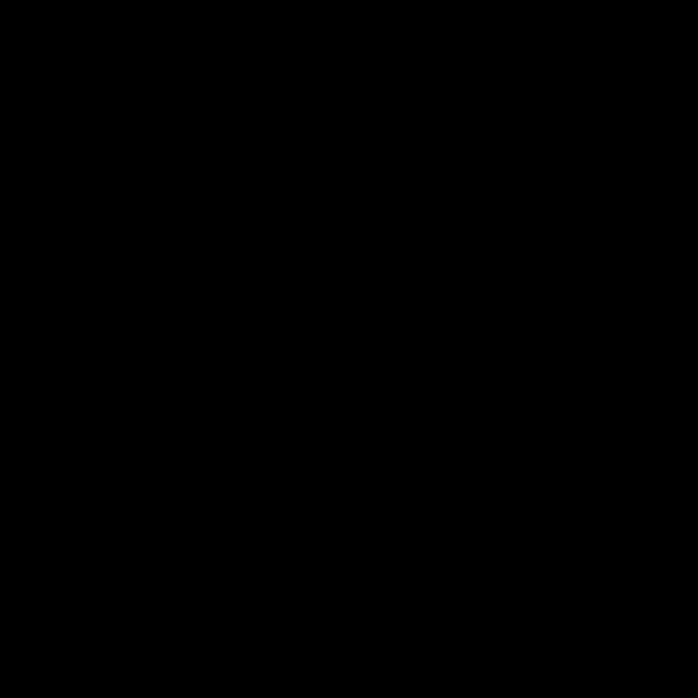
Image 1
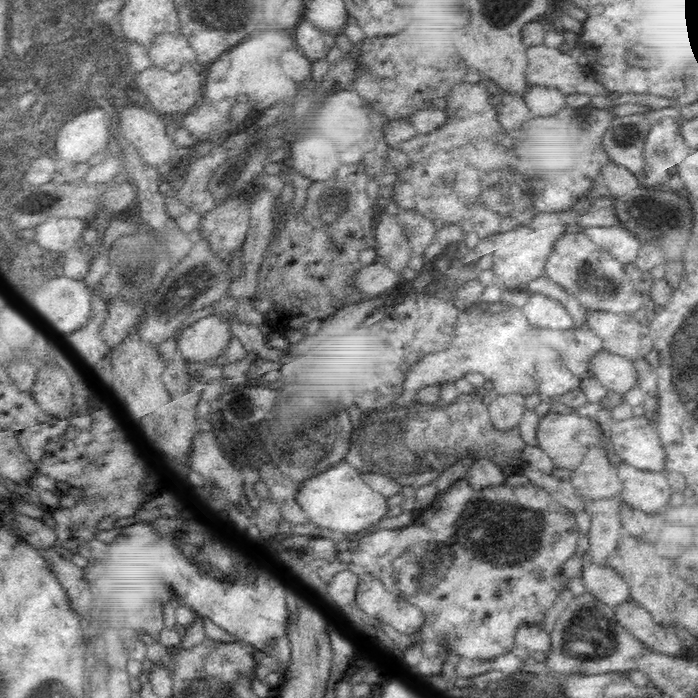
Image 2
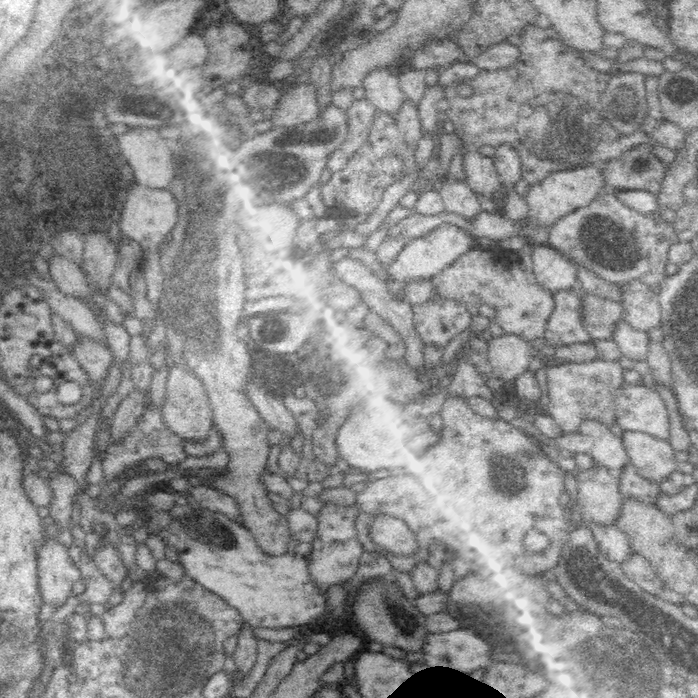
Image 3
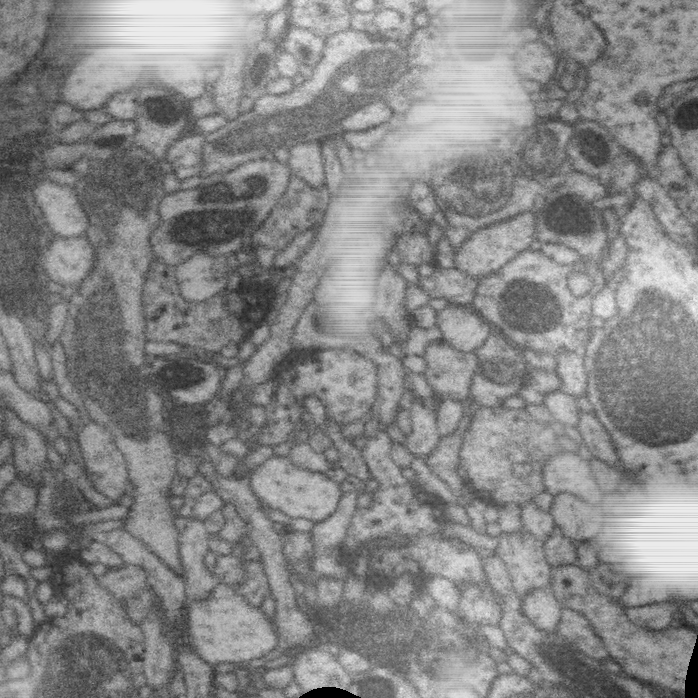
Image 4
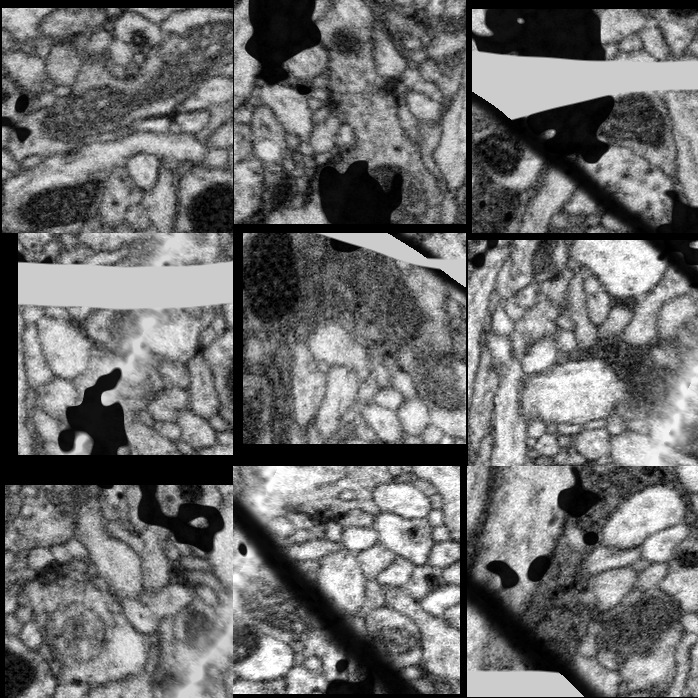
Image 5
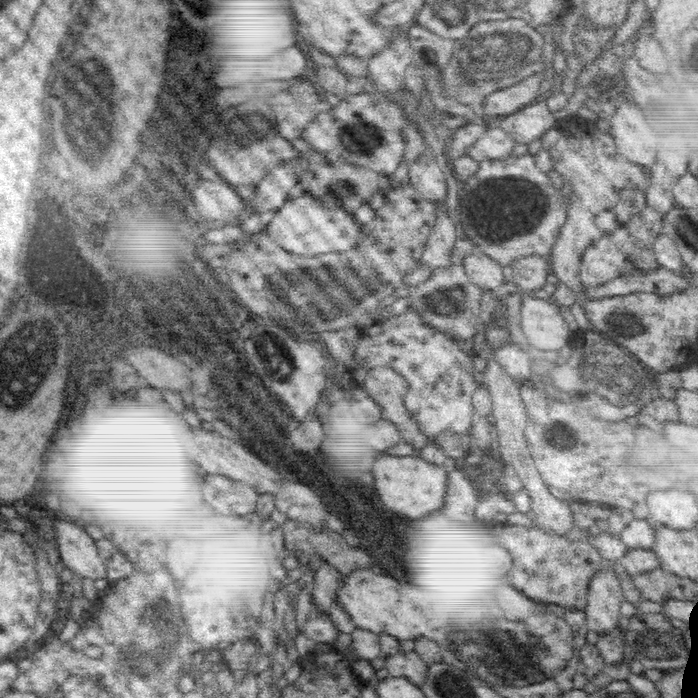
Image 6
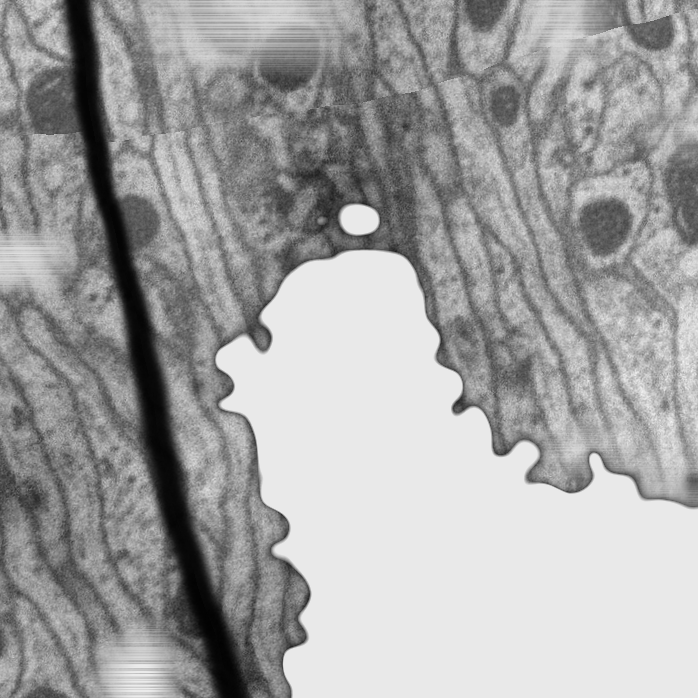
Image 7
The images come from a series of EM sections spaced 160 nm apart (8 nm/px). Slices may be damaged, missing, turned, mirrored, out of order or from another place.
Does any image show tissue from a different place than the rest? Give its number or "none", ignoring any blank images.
7

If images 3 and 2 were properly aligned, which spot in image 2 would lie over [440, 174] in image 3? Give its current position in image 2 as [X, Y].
[387, 256]

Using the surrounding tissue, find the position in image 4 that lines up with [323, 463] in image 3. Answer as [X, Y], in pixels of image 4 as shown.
[232, 501]

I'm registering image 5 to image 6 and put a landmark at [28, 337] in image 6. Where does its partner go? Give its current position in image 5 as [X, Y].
[253, 373]

